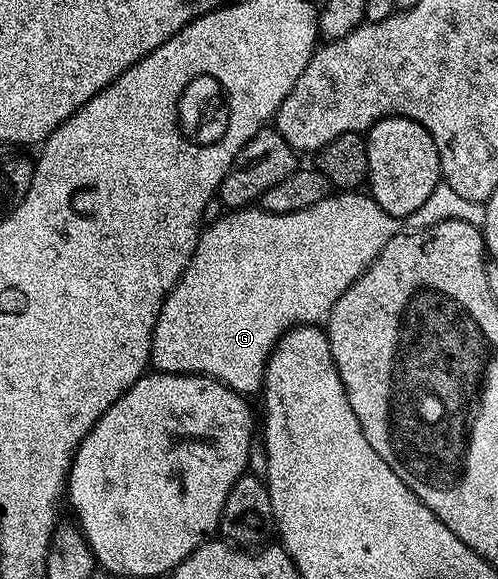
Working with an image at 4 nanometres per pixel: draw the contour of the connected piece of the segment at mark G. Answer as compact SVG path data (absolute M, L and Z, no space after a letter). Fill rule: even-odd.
M330 193L326 199L319 201L319 205L311 205L309 211L300 211L299 213L273 215L270 211L260 209L233 209L225 213L229 215L219 216L210 227L208 224L200 232L192 261L187 265L180 281L174 285L169 296L163 301L163 309L155 321L151 353L149 354L152 366L158 372L171 375L209 375L228 385L232 391L237 391L246 397L253 397L256 391L258 394L265 382L265 366L269 355L273 352L273 346L281 340L282 335L291 327L328 324L329 314L335 301L339 301L339 297L343 297L343 293L347 293L349 286L373 264L375 257L379 257L385 242L391 237L402 234L402 220L397 219L394 215L386 215L385 210L373 200L372 195L368 193L357 194L361 193Z

